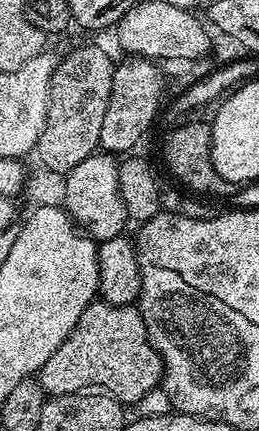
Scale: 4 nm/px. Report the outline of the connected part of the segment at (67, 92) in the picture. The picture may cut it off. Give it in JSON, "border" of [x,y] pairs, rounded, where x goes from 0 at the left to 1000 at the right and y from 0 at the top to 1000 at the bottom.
{"border":[[[328,102],[232,132],[189,193],[181,274],[135,346],[135,362],[162,383],[259,404],[305,385],[305,376],[378,350],[398,265],[413,265],[413,237],[429,227],[440,155],[440,132],[421,132],[398,114],[359,102]]]}

